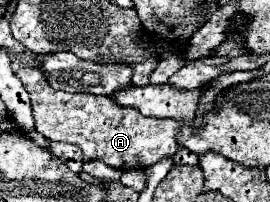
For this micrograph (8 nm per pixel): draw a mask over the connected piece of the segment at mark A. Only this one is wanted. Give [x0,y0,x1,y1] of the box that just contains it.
[16,66,180,170]

